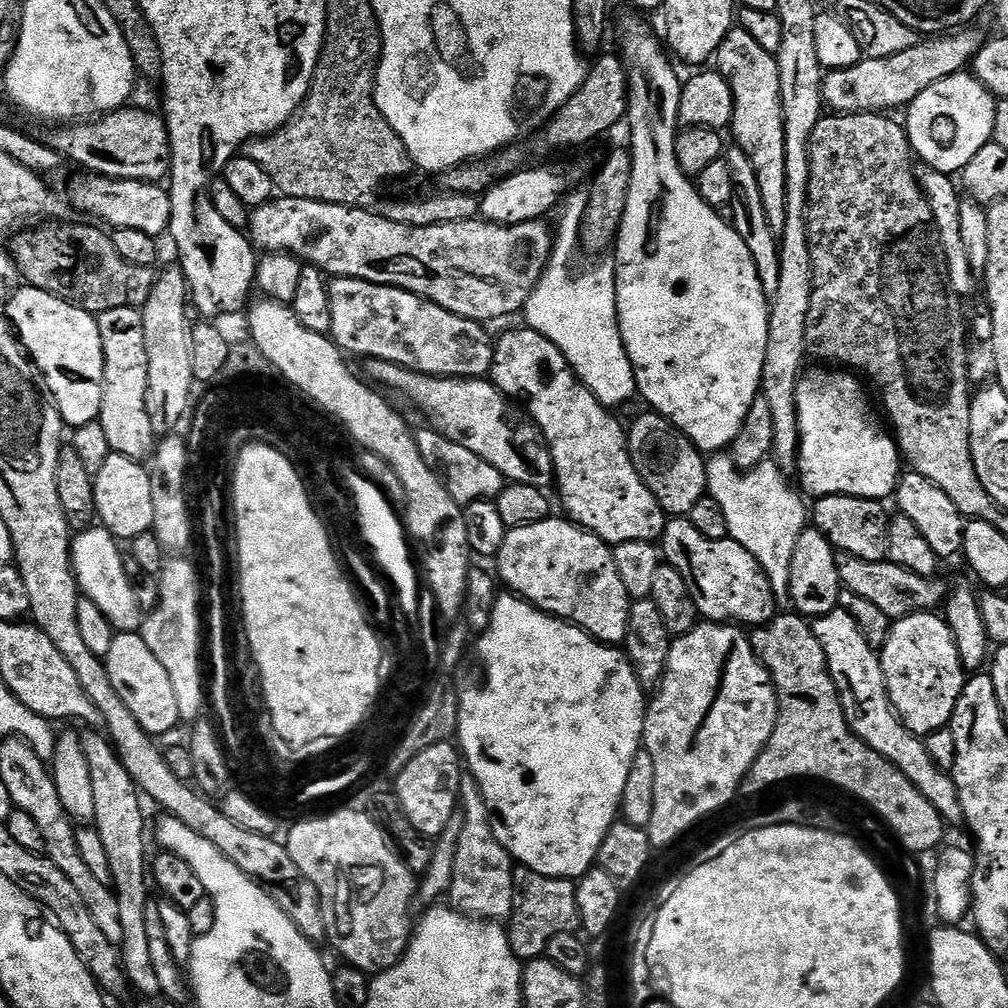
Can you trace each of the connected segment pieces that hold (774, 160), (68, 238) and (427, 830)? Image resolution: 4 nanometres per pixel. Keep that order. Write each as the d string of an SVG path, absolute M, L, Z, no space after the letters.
M734 26L726 34L722 46L718 46L714 68L726 78L734 94L730 133L736 139L733 140L735 147L746 150L746 158L750 158L750 166L754 166L754 174L758 174L758 191L766 209L766 222L779 234L786 222L786 136L778 62L775 55L762 50L744 28Z
M45 222L31 230L17 232L11 237L10 255L23 283L38 290L46 290L46 294L54 294L93 314L102 310L115 310L118 306L143 309L157 273L146 266L134 266L126 262L126 258L120 257L118 250L114 250L111 235L103 227L91 228L88 224L68 223Z
M455 743L426 746L418 758L410 758L401 772L395 773L394 791L410 826L425 838L439 838L448 829L450 818L457 815L460 803L462 756Z

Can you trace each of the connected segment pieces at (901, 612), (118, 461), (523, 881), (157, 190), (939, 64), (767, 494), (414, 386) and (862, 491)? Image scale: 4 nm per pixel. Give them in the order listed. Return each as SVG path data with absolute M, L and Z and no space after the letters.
M840 554L836 557L836 565L841 585L847 591L874 602L874 606L881 608L882 614L886 614L893 622L901 620L903 616L908 616L911 612L939 609L946 595L946 584L944 588L940 578L919 576L888 560L866 562L862 558Z
M112 451L106 458L102 470L95 476L94 502L95 515L100 516L99 523L117 541L138 538L138 534L152 531L154 522L154 498L150 494L149 469L139 460L131 460Z
M523 866L513 871L512 881L512 914L506 921L510 950L521 962L541 959L558 934L575 933L580 928L576 885L562 876L543 876Z
M80 174L72 180L66 191L71 207L80 212L89 212L97 216L109 229L125 228L126 230L142 230L142 234L150 234L157 238L169 231L168 223L172 217L172 207L168 197L168 188L150 182L137 180L115 180L109 176Z
M965 26L947 34L932 34L917 39L910 50L890 58L862 58L849 68L834 68L825 75L823 82L824 103L833 113L879 112L911 104L922 90L934 86L947 76L957 76L971 65L972 59L983 50L986 36L976 26Z
M728 454L713 455L707 465L707 495L714 497L718 506L722 506L729 537L754 554L758 566L762 566L770 582L777 607L789 607L790 562L794 558L794 542L798 542L798 534L802 534L809 523L808 512L800 501L801 493L788 486L789 477L771 458L748 471L739 469Z
M368 360L366 366L369 376L377 380L374 382L381 389L397 388L418 411L425 412L432 419L429 420L431 427L466 446L466 450L478 454L478 458L490 462L494 470L503 474L505 481L545 490L553 487L556 471L548 445L539 439L528 440L524 444L524 452L516 445L516 432L508 421L509 401L491 379L431 376L385 360Z
M816 366L820 368L809 367L807 371L801 375L798 382L798 390L796 391L796 409L798 410L798 430L800 431L800 455L798 457L798 477L800 476L799 487L812 495L812 498L821 496L857 496L858 498L866 498L867 500L883 501L884 496L891 497L896 490L896 484L902 475L902 457L900 449L894 439L893 433L887 427L880 428L880 424L876 421L876 416L872 413L872 404L868 401L868 396L864 393L864 388L860 385L861 377L853 374L848 370L837 370L832 366Z

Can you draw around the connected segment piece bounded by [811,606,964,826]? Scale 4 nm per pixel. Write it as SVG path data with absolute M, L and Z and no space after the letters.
M838 606L830 614L815 617L811 625L814 638L818 638L826 654L828 672L836 683L836 692L840 696L840 705L849 730L859 740L866 742L866 746L882 754L882 758L886 758L895 768L902 770L902 774L906 774L906 778L910 778L910 782L918 786L922 798L926 798L926 802L930 802L930 806L938 810L945 825L963 825L964 815L962 802L958 798L958 786L952 781L951 775L941 770L934 758L930 758L923 739L913 734L892 711L884 671L880 665L880 652L871 648L866 638L862 638L858 622L854 622L854 618L850 618L850 614L846 614L846 610Z

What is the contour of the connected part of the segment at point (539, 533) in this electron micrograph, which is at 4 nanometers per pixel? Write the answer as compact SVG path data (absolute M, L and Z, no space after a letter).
M549 518L534 522L534 526L508 529L506 542L502 542L502 550L494 558L499 583L503 587L505 584L509 593L527 600L531 607L576 625L579 631L590 633L592 638L600 643L623 645L628 633L630 598L626 594L626 586L622 586L622 578L618 578L618 566L614 566L612 548L599 540L593 532L587 532L571 520L556 519Z

